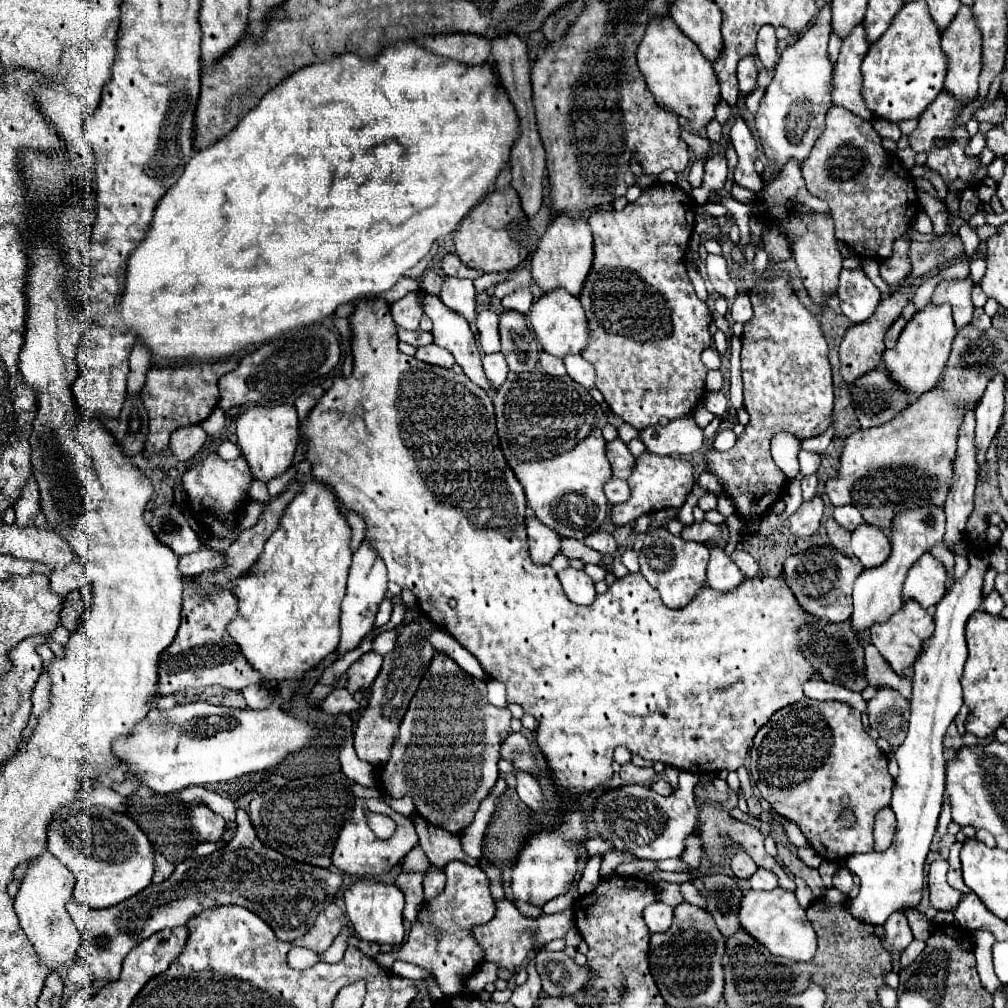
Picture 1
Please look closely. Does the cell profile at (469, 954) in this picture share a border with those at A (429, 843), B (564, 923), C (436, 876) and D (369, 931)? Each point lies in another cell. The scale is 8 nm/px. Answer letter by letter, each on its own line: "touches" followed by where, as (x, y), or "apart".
A: touches (460, 860)
B: touches (479, 925)
C: touches (442, 890)
D: touches (403, 941)

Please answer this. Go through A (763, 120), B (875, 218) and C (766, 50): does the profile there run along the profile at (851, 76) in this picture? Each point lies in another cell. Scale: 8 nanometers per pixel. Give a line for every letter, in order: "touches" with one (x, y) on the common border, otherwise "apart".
A: touches (831, 83)
B: touches (852, 112)
C: apart

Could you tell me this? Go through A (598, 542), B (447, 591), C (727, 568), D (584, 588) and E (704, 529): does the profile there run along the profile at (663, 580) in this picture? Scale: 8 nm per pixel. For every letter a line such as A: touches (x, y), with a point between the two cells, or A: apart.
A: apart
B: touches (661, 597)
C: touches (707, 563)
D: apart
E: touches (692, 540)

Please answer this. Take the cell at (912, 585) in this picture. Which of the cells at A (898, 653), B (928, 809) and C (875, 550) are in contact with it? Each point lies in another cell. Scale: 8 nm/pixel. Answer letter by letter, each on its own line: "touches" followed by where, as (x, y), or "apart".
A: touches (917, 602)
B: touches (941, 598)
C: apart

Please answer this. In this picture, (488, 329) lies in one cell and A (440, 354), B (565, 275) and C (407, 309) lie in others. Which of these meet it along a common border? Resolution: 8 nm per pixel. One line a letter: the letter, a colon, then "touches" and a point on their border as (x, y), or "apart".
A: apart
B: apart
C: apart

